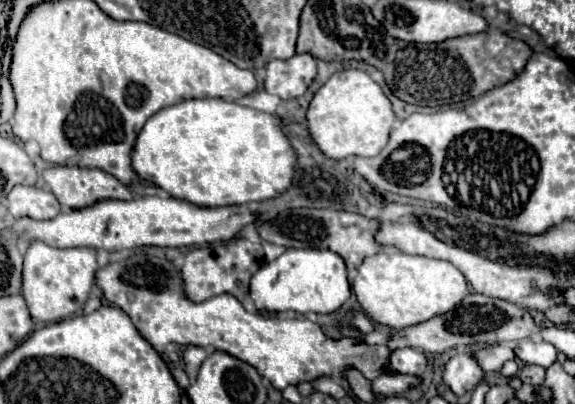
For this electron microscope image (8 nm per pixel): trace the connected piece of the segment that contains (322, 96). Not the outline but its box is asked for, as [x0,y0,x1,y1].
[306,70,396,160]

